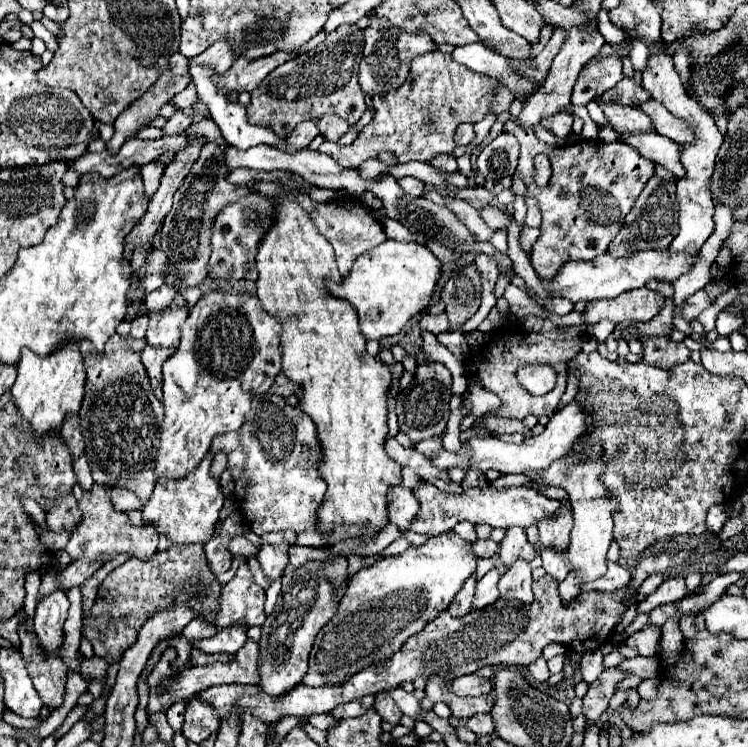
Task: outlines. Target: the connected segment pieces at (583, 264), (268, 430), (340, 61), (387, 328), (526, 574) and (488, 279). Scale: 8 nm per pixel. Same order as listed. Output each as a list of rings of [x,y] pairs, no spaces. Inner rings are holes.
[[[638,251],[628,257],[608,257],[608,253],[592,261],[568,261],[562,265],[560,273],[552,281],[542,281],[554,297],[568,297],[570,301],[594,301],[594,299],[612,299],[624,291],[640,289],[648,281],[666,281],[674,283],[680,275],[688,273],[700,261],[700,251],[696,253],[670,253],[670,251]]]
[[[266,393],[264,397],[252,399],[252,409],[250,409],[250,413],[248,413],[244,425],[242,425],[240,429],[236,429],[236,431],[218,435],[218,437],[212,441],[212,451],[224,451],[224,453],[228,455],[228,469],[230,469],[232,479],[234,479],[234,485],[236,485],[236,491],[234,491],[234,493],[236,493],[236,499],[238,499],[238,507],[240,507],[244,519],[246,519],[246,525],[248,525],[256,535],[264,535],[264,533],[270,533],[270,531],[286,531],[286,529],[292,529],[294,533],[302,533],[302,531],[306,531],[306,529],[314,529],[314,527],[316,527],[316,523],[318,523],[318,515],[316,515],[316,513],[318,513],[318,505],[320,505],[320,501],[322,501],[322,497],[324,497],[324,493],[326,493],[326,481],[320,477],[320,471],[318,471],[318,467],[320,467],[320,463],[322,463],[322,445],[320,445],[320,439],[318,439],[318,429],[316,429],[316,425],[312,423],[312,419],[310,419],[298,405],[292,407],[292,405],[288,405],[288,403],[284,401],[284,397],[280,397],[280,395],[270,395],[270,393]]]
[[[340,25],[328,33],[326,41],[318,47],[268,73],[268,77],[252,91],[252,101],[246,107],[248,121],[254,125],[272,127],[280,133],[280,137],[286,137],[300,121],[308,117],[324,117],[334,113],[344,117],[348,123],[356,123],[366,109],[364,91],[358,85],[360,61],[360,29],[352,27],[350,31],[348,27],[346,33],[346,25]]]
[[[388,239],[368,253],[362,253],[340,283],[328,279],[324,285],[330,295],[348,301],[358,311],[360,329],[366,339],[382,339],[400,333],[412,315],[428,307],[438,277],[440,261],[430,249],[418,243],[398,243]]]
[[[516,559],[498,583],[498,591],[502,599],[518,599],[532,601],[532,567],[526,559]]]
[[[478,253],[476,259],[474,259],[476,267],[478,267],[478,273],[480,273],[480,279],[482,279],[482,305],[480,309],[476,311],[476,315],[472,315],[462,333],[468,333],[468,331],[476,331],[478,325],[486,319],[486,315],[490,313],[490,309],[496,305],[496,297],[494,297],[494,283],[498,279],[498,267],[496,267],[496,259],[492,255],[484,255],[484,253]]]

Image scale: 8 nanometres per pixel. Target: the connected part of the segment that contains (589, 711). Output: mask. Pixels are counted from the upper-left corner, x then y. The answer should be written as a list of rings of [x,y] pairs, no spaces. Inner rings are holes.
[[[608,667],[602,671],[602,675],[590,683],[588,693],[584,695],[584,717],[586,717],[586,731],[596,725],[600,715],[606,711],[610,697],[616,693],[618,683],[628,677],[628,671],[622,671],[620,667]]]

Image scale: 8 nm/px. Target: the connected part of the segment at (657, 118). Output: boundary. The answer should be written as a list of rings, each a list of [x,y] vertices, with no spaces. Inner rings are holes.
[[[648,101],[642,105],[642,109],[644,109],[644,113],[648,113],[652,117],[652,123],[656,125],[656,131],[660,135],[664,135],[680,145],[696,141],[696,135],[694,135],[690,123],[682,117],[668,113],[668,109],[664,105],[660,105],[658,101]]]

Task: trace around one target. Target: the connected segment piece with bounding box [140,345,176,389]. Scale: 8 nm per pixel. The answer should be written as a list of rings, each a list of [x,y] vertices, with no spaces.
[[[146,345],[144,351],[140,353],[142,355],[142,363],[146,367],[146,373],[150,377],[150,383],[152,383],[152,389],[160,387],[160,381],[162,381],[162,363],[174,353],[176,349],[172,347],[152,347],[152,345]]]

